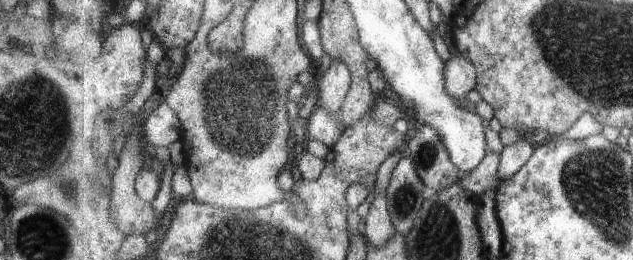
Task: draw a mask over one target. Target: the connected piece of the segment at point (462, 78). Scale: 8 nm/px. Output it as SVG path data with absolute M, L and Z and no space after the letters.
M453 56L446 61L447 94L457 100L466 99L467 94L477 86L477 72L471 60L465 56Z

